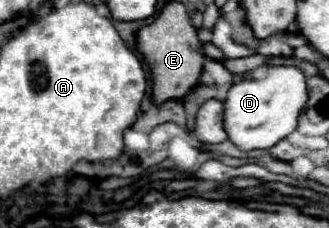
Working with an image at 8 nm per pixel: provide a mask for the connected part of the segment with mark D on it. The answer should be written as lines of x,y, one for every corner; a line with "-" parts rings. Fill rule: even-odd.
269,67
269,75
263,79
239,79
227,93
225,101
225,133
229,141
233,141
239,149
251,151
251,149
269,149
277,141
285,139
289,133
297,129
297,117
307,101
307,85
305,75
297,67

